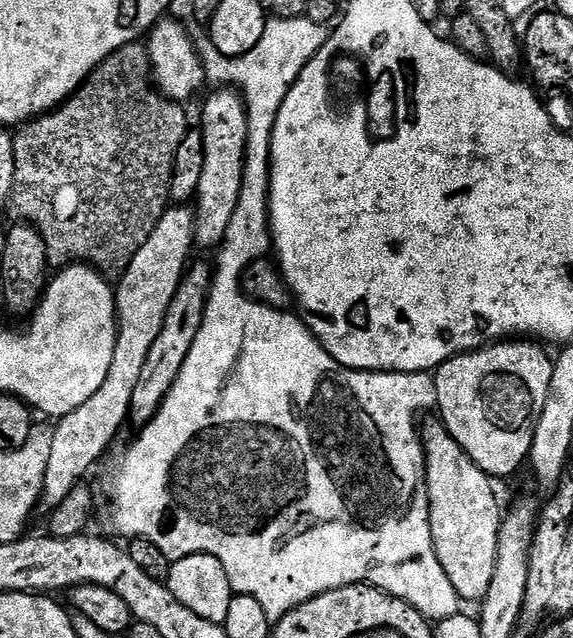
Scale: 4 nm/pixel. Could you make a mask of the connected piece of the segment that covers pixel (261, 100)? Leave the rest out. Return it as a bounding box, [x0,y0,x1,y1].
[111,16,461,622]

